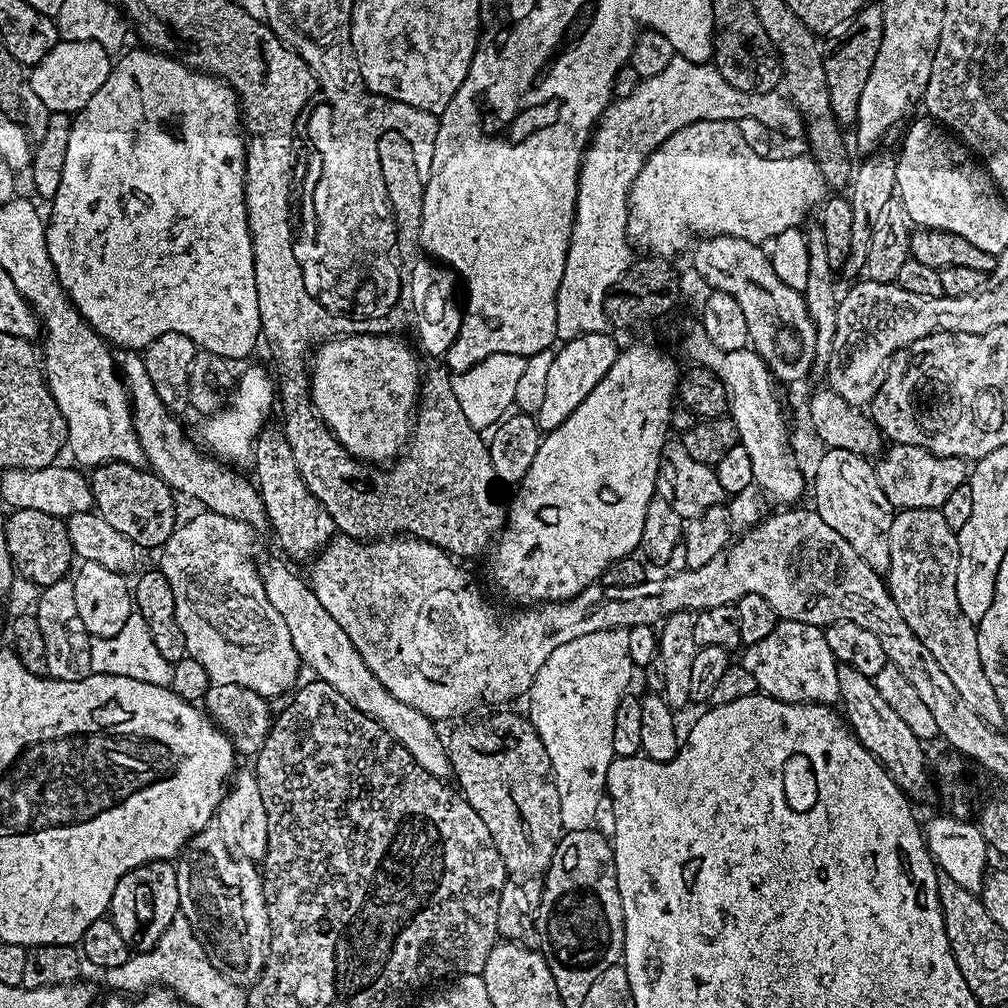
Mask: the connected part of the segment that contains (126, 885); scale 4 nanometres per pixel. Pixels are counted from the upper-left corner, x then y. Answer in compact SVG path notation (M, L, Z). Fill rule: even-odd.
M151 860L137 868L131 868L122 878L118 878L118 886L114 886L114 894L110 898L107 915L118 926L118 934L126 941L133 953L149 952L156 945L158 938L166 934L166 926L174 922L180 911L178 898L178 874L172 860Z

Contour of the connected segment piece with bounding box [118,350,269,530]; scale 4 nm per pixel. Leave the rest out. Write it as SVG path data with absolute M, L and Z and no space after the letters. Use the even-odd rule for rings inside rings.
M128 350L121 356L124 357L119 357L118 368L130 393L132 424L136 427L136 437L144 451L147 467L162 477L168 487L177 493L185 492L186 495L201 500L204 503L201 505L207 511L226 514L226 518L246 522L257 530L267 529L268 514L264 509L259 487L249 477L248 481L240 470L205 454L199 447L196 449L188 441L183 426L172 417L175 415L158 398L158 390L154 390L154 382L150 382L150 374L146 374L144 358L139 351Z

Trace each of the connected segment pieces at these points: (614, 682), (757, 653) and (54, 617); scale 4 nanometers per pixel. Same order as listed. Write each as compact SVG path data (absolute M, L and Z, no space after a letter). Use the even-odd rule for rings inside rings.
M628 629L598 630L594 634L585 634L583 638L574 638L574 642L566 642L566 646L558 646L558 650L554 650L554 654L546 658L542 670L538 670L530 686L526 697L526 715L538 738L542 738L546 754L550 754L564 832L586 830L597 823L595 820L600 812L600 803L605 803L606 800L606 774L610 770L610 762L616 759L614 714L618 710L618 702L629 691L628 683L632 680L632 671L634 665L630 658Z
M780 620L762 638L762 642L754 642L743 649L742 663L750 674L754 674L757 689L765 696L772 696L776 700L785 700L791 704L826 704L836 706L840 704L840 691L838 690L838 661L836 655L830 650L830 642L826 642L824 628L818 624L794 622L793 620Z
M65 578L47 585L40 601L36 604L34 615L38 630L42 630L42 642L46 646L46 673L51 679L62 682L78 682L93 675L90 666L90 646L93 637L89 636L82 617L78 615L78 601L74 599L72 580Z

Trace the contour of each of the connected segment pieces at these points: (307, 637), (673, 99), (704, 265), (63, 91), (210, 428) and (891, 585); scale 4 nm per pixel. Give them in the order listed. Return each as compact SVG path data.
M283 559L272 560L263 565L260 577L266 590L266 598L270 598L274 610L282 614L282 619L290 629L290 638L294 641L294 650L298 650L300 663L312 671L313 677L325 680L342 698L350 701L355 708L362 710L374 722L381 724L390 735L400 741L401 746L410 750L410 754L430 774L444 778L449 775L448 750L442 736L436 733L437 725L418 710L398 702L378 678L362 662L358 650L350 642L346 630L322 610L322 602L313 594L307 579L296 572L291 572Z
M675 55L660 74L641 79L639 86L627 98L613 99L592 133L591 141L584 149L584 161L580 164L580 185L576 199L576 217L572 227L570 246L566 254L566 270L562 274L562 286L558 288L558 318L556 334L561 341L574 339L584 332L608 332L610 323L605 310L607 296L616 288L624 271L634 259L634 244L628 237L628 202L631 186L642 170L648 156L672 134L691 123L703 120L733 120L758 118L770 130L781 128L788 136L805 135L804 120L798 108L788 96L779 91L754 94L738 90L722 78L722 74L711 63L695 64Z
M730 236L701 239L691 249L691 254L692 264L697 274L709 284L707 287L730 294L734 302L742 306L750 347L766 362L773 377L792 384L809 375L816 357L814 322L806 310L803 295L790 290L790 286L774 274L771 255L759 244Z
M61 39L39 60L30 72L30 83L34 94L46 102L49 112L75 114L98 94L102 82L110 74L113 57L98 42L93 40Z
M248 368L241 376L239 373L238 379L219 413L209 415L205 419L208 421L204 424L205 445L203 444L203 447L213 457L240 466L247 456L249 459L253 455L256 438L269 423L268 415L271 414L272 408L274 412L274 405L278 400L277 385L270 372L269 376L264 368Z
M906 508L897 511L892 517L890 526L890 566L886 573L888 592L898 606L898 614L906 618L906 626L914 630L918 638L922 638L922 646L934 654L938 666L954 682L954 690L962 694L962 702L966 702L978 718L982 718L997 730L1003 729L1006 718L1002 714L1002 706L998 706L998 694L994 694L994 686L990 686L990 678L986 678L986 670L982 670L982 658L978 654L977 625L966 614L962 614L962 606L958 606L958 538L957 529L951 528L942 518L938 508Z

